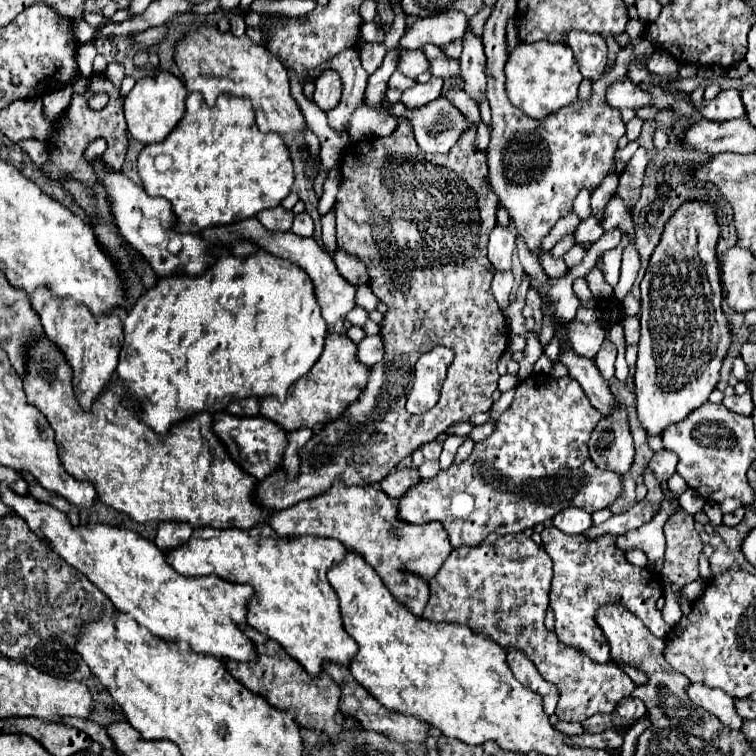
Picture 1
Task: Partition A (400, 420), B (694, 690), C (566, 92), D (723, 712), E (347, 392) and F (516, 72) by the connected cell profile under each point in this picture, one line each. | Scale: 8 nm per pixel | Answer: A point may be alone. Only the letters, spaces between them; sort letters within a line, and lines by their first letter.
A
B D
C F
E

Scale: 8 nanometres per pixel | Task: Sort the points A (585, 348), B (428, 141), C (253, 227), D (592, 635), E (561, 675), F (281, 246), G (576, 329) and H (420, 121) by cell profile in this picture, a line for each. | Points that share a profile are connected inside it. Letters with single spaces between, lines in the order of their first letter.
A G
B H
C F
D
E

